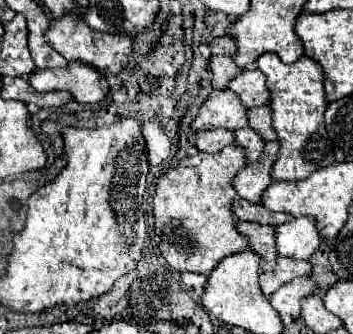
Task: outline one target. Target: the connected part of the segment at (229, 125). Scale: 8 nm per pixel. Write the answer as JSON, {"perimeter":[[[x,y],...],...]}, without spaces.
{"perimeter":[[[231,89],[213,91],[205,105],[199,109],[199,115],[191,123],[195,131],[207,131],[207,129],[229,129],[237,131],[247,127],[247,107],[239,103],[239,95],[235,95]]]}

